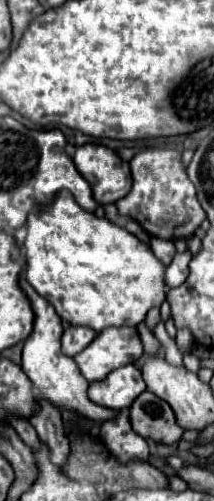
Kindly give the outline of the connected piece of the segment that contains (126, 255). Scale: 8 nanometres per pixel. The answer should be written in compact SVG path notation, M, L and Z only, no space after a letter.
M61 192L57 200L47 208L37 208L27 220L27 282L39 296L47 298L57 314L73 326L89 326L101 332L109 326L139 326L151 308L159 308L165 302L165 264L161 264L151 252L149 244L125 228L97 218L93 212L85 212L73 200L69 192Z

